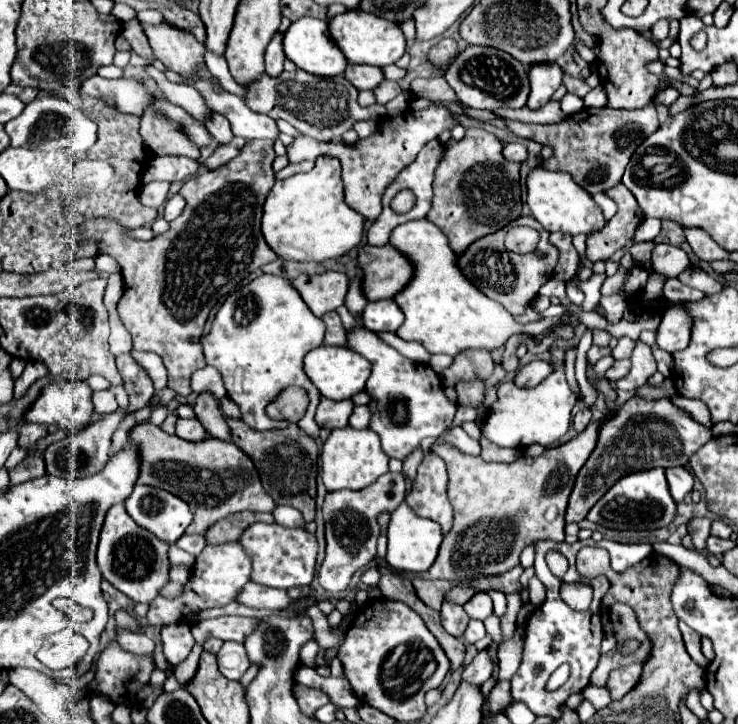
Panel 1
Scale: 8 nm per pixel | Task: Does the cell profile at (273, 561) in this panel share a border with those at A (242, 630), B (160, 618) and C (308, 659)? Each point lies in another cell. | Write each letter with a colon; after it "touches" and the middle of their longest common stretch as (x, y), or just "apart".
A: apart
B: touches (250, 558)
C: apart

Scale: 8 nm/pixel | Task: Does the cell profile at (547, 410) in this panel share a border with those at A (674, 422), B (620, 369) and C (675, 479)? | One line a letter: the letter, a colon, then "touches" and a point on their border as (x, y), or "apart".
A: apart
B: apart
C: apart

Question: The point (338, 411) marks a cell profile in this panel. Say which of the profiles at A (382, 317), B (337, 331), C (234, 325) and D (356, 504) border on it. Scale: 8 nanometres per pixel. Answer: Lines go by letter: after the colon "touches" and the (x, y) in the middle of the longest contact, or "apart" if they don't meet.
A: apart
B: apart
C: touches (315, 413)
D: apart

